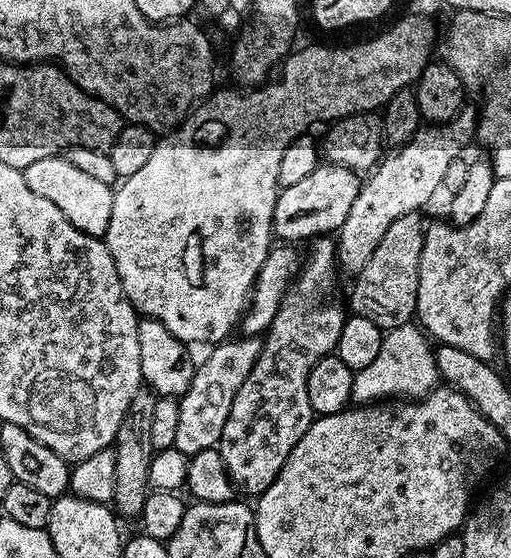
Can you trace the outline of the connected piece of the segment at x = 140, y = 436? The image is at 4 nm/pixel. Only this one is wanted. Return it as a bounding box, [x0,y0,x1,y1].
[112,387,159,518]

